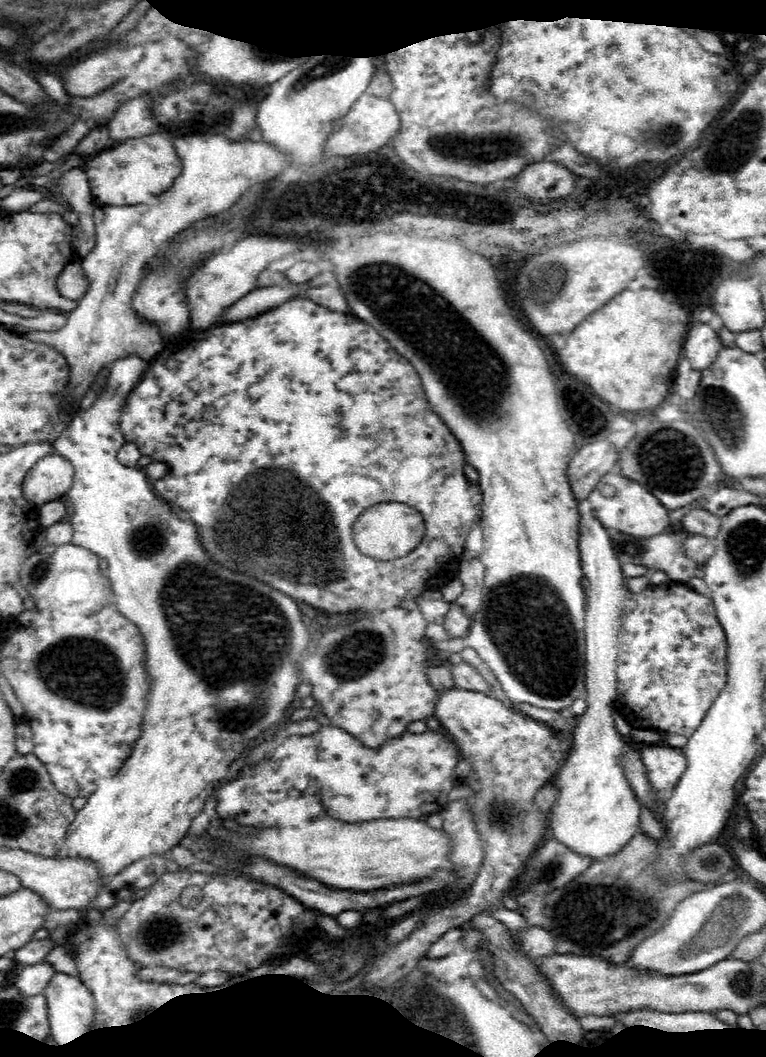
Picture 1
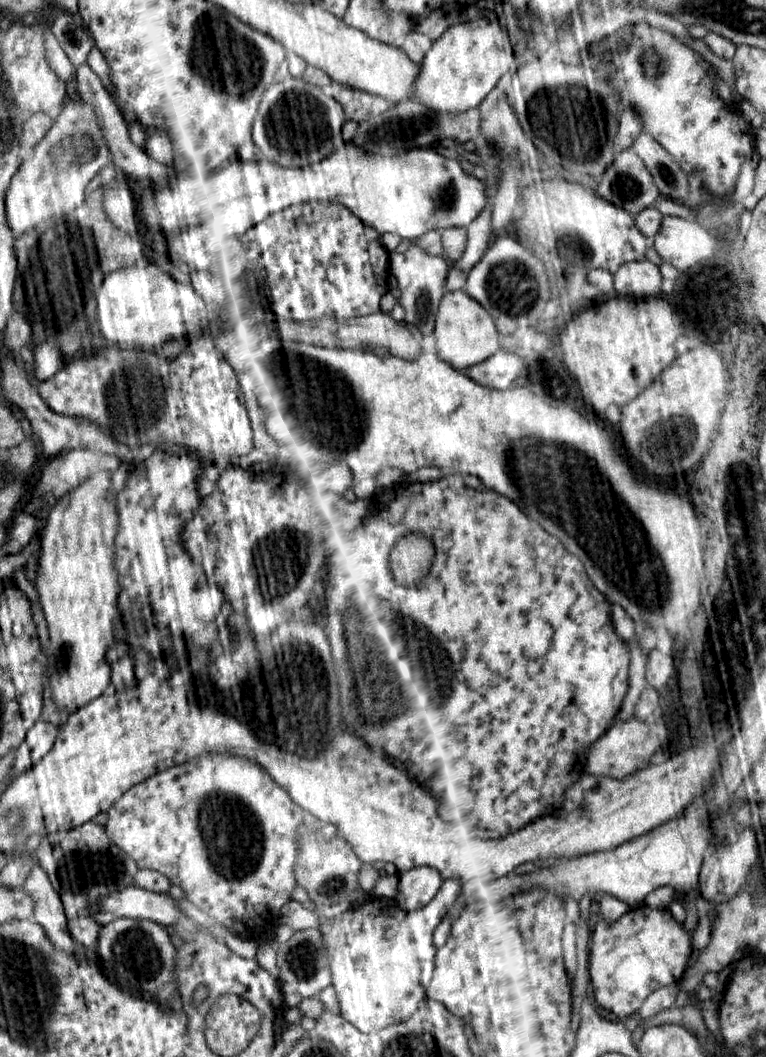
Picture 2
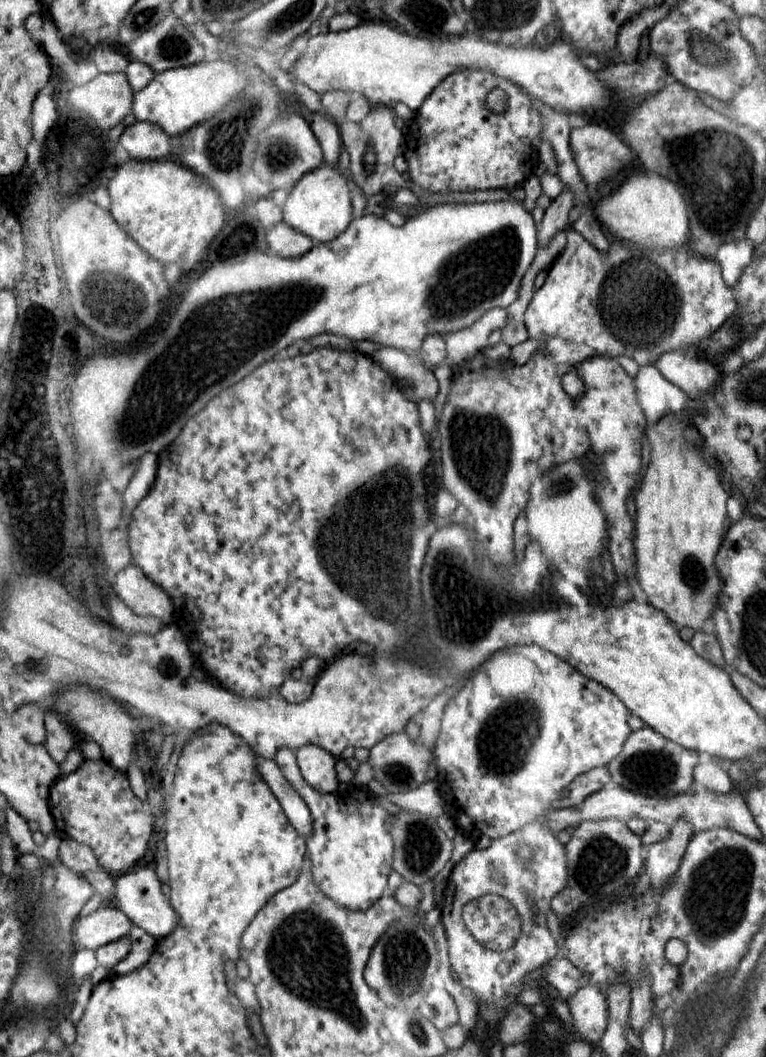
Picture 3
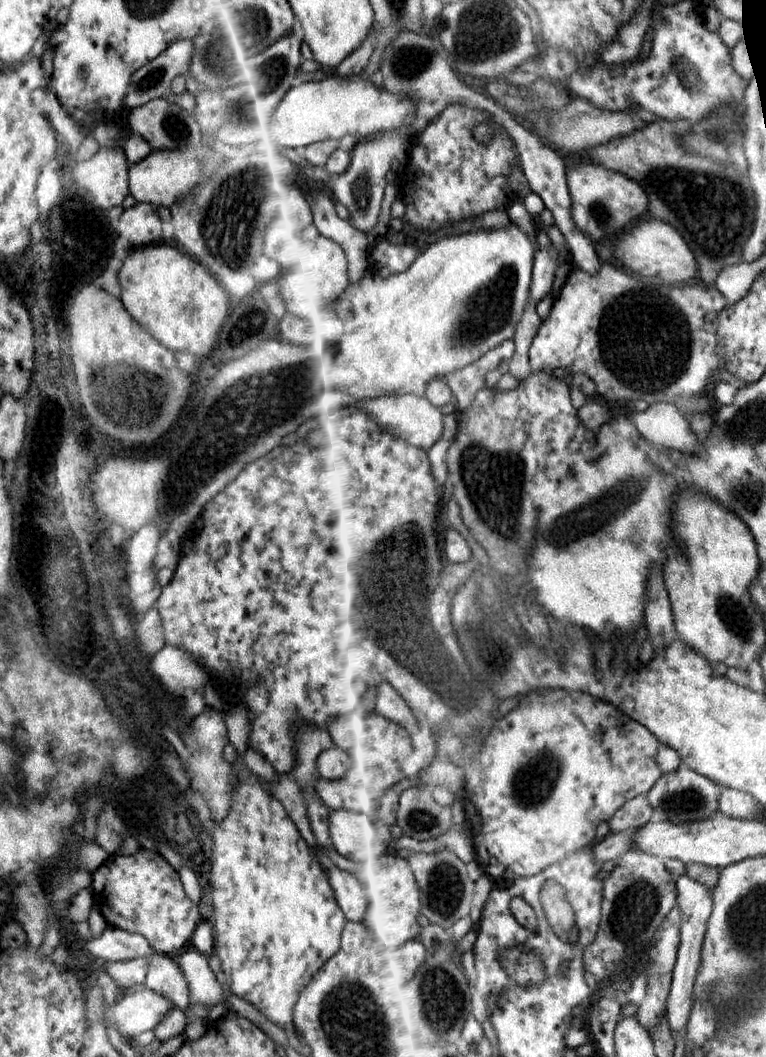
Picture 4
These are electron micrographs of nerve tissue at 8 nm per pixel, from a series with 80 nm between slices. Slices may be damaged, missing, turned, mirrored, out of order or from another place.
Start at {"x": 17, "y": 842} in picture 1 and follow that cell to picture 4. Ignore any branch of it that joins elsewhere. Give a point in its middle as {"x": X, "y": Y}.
{"x": 681, "y": 796}

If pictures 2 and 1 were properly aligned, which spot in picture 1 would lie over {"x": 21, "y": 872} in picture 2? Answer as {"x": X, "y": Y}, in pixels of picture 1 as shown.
{"x": 19, "y": 872}

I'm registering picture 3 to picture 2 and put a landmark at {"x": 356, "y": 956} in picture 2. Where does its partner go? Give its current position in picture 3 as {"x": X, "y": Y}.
{"x": 377, "y": 845}

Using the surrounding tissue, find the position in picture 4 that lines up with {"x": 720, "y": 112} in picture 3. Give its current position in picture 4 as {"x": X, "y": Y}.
{"x": 716, "y": 152}

